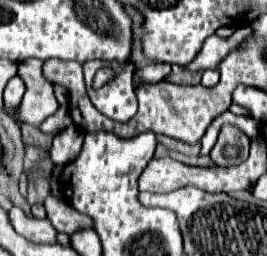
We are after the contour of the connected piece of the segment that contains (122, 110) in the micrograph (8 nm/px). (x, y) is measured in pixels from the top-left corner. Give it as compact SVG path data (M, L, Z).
M91 60L91 62L83 64L89 98L91 98L93 106L107 118L111 118L115 122L129 122L137 114L135 90L127 88L127 84L131 82L135 64L111 64L117 70L115 80L99 90L93 90L93 86L91 86L93 76L101 66L107 66L107 64L99 64L99 60Z

